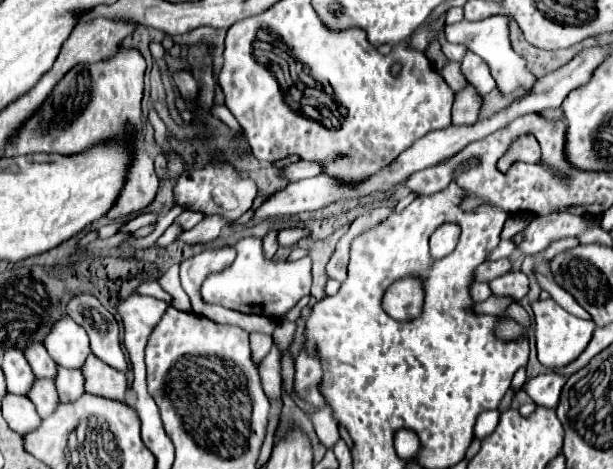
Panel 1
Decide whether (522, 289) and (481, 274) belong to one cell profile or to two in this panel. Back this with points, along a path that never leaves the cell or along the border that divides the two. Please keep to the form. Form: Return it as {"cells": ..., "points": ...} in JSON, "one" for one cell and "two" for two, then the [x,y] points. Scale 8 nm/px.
{"cells":"two","points":[[489,282],[492,281],[492,279],[498,278],[500,275],[508,274],[508,271],[512,270]]}

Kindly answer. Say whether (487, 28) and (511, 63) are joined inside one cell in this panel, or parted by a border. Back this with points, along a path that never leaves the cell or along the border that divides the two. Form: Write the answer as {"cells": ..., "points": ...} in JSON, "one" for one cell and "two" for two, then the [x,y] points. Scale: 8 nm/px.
{"cells":"one","points":[[488,42]]}

